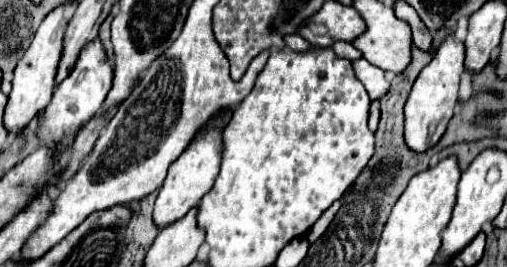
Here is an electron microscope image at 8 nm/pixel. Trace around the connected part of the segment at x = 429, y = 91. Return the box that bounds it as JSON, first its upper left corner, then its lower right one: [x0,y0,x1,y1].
[405,34,465,152]

